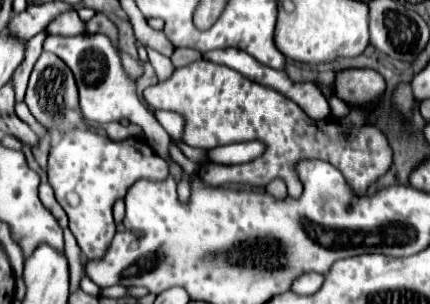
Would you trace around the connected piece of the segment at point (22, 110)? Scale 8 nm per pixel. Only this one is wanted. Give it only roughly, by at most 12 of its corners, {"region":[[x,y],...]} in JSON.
{"region":[[24,102],[16,104],[16,116],[34,132],[42,126],[34,120]]}

